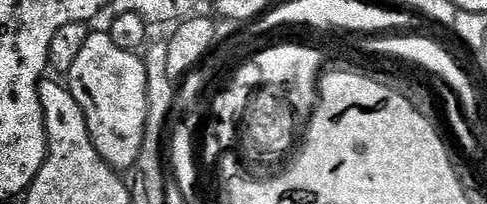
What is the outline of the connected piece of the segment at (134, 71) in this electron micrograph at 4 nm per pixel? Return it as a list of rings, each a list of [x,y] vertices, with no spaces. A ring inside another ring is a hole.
[[[92,31],[65,76],[77,106],[85,114],[91,145],[108,166],[134,169],[141,154],[147,125],[147,79],[142,59],[135,52],[121,50],[106,31]]]

